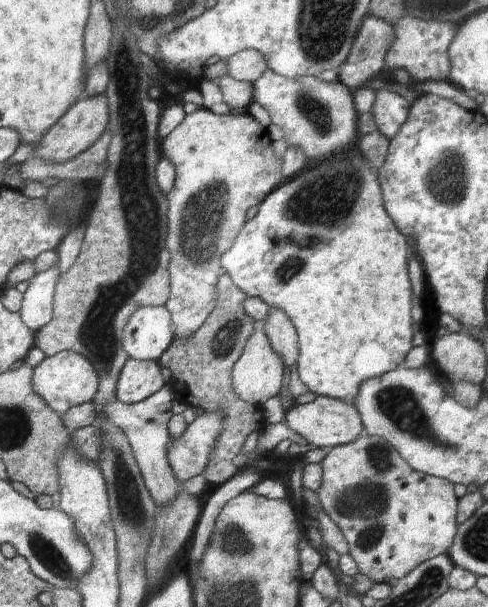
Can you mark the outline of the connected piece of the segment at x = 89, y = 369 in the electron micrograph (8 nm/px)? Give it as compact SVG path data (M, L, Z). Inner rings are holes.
M63 350L58 354L46 356L39 365L34 367L32 381L34 390L58 412L60 417L73 406L85 402L93 403L98 393L99 382L99 371L95 369L95 365L86 356L71 350Z

